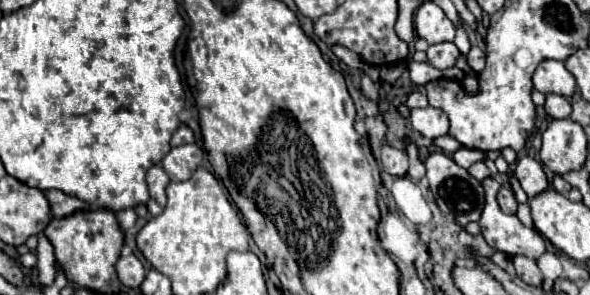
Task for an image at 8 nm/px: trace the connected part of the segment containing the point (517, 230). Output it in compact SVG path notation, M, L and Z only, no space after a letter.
M485 179L485 207L483 215L479 219L481 225L481 235L493 247L495 251L501 251L509 257L515 255L525 255L531 259L537 259L545 253L545 241L541 233L533 227L525 227L515 215L507 215L501 211L497 205L497 191L499 183L495 179Z

